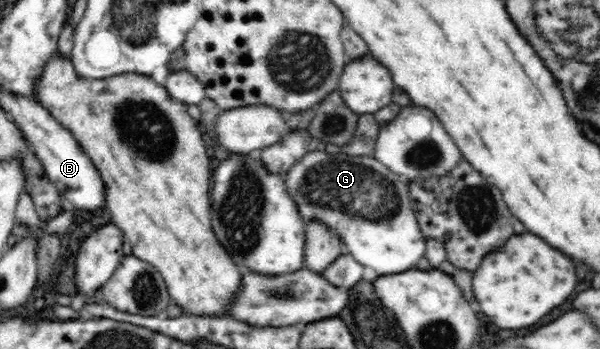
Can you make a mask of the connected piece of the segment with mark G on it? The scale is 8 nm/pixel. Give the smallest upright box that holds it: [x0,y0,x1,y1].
[285,149,427,275]

